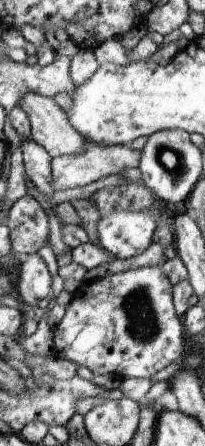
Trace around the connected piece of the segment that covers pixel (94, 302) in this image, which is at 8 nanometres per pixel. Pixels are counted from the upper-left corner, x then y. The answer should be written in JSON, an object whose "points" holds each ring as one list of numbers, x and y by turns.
{"points":[[161,266,112,273,112,275,106,275,106,277,95,281,84,282,83,286,74,293,60,323,53,328,54,355,60,357,60,359,68,359,68,361,72,361,72,363,76,363,76,365,84,365,84,367,90,369,94,375,112,373,112,375,116,375,119,378,153,377,158,371,164,369,164,367,168,367,170,363,174,363,174,361,184,353,184,326,181,317,178,317,176,313,172,299,172,290,172,283,164,277]]}

